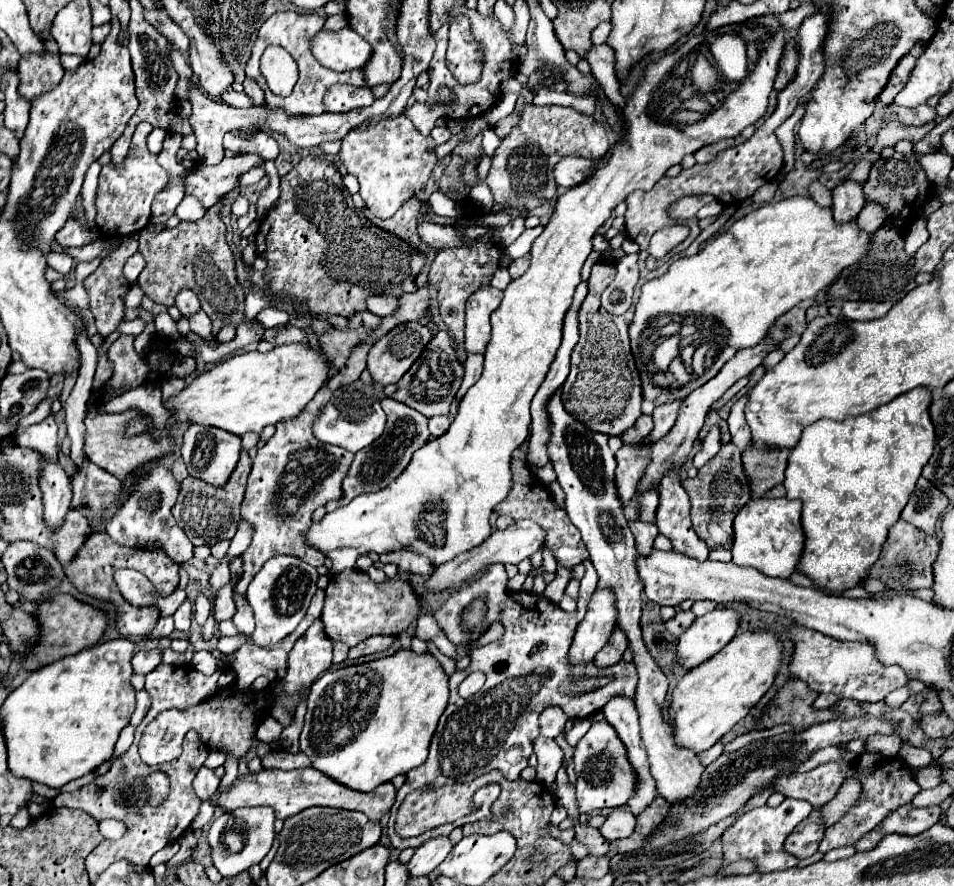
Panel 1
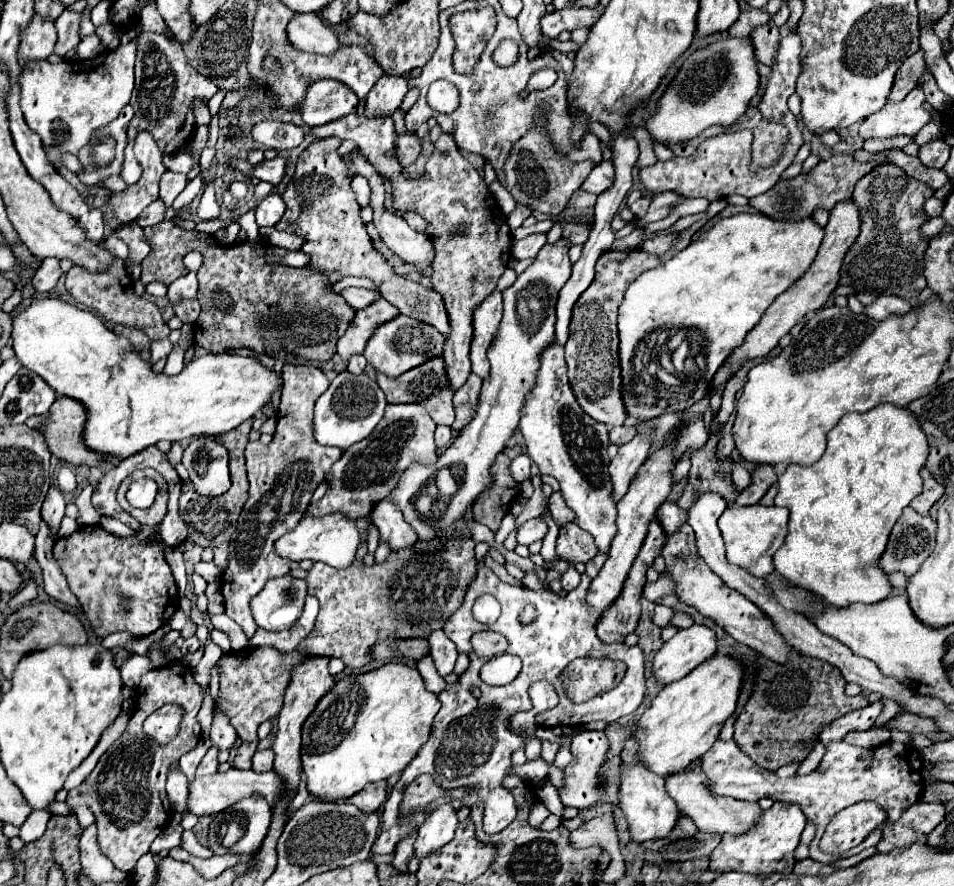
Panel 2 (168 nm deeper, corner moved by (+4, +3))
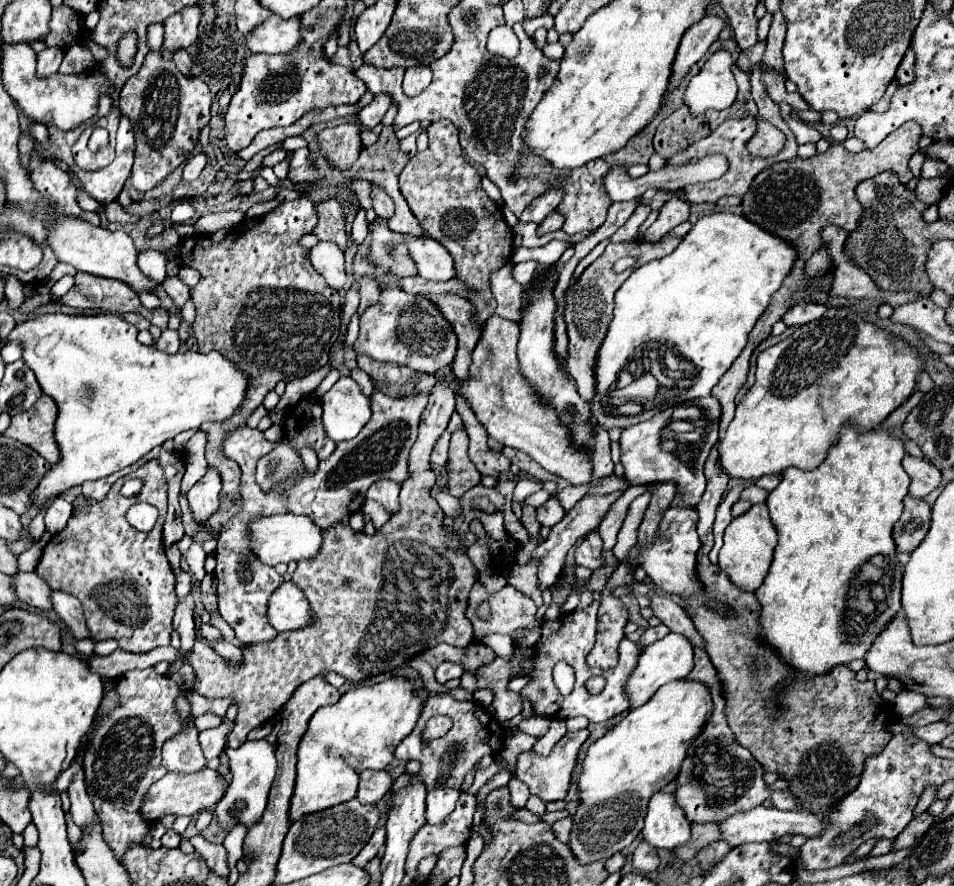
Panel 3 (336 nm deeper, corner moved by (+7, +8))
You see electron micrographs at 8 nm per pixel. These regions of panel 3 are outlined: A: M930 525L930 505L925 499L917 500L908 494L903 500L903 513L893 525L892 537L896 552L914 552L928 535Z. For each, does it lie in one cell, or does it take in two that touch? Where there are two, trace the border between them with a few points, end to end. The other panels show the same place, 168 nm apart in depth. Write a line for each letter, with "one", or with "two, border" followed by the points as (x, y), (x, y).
A: one

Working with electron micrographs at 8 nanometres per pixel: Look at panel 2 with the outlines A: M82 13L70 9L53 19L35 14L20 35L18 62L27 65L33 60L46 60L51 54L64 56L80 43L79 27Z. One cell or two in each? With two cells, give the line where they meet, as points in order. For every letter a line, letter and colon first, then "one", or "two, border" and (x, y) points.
A: two, border (55, 19), (54, 28), (57, 36), (53, 49), (54, 52)

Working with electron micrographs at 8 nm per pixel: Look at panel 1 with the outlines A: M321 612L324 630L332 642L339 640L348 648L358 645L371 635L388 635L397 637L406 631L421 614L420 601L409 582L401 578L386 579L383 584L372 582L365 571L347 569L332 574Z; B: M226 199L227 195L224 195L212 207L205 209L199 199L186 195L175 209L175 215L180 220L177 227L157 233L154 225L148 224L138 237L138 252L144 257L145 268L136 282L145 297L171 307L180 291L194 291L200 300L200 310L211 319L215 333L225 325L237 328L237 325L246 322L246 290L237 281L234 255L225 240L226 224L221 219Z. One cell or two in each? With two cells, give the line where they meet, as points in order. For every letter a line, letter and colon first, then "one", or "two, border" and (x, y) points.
A: one
B: two, border (207, 209), (197, 220), (180, 221)

